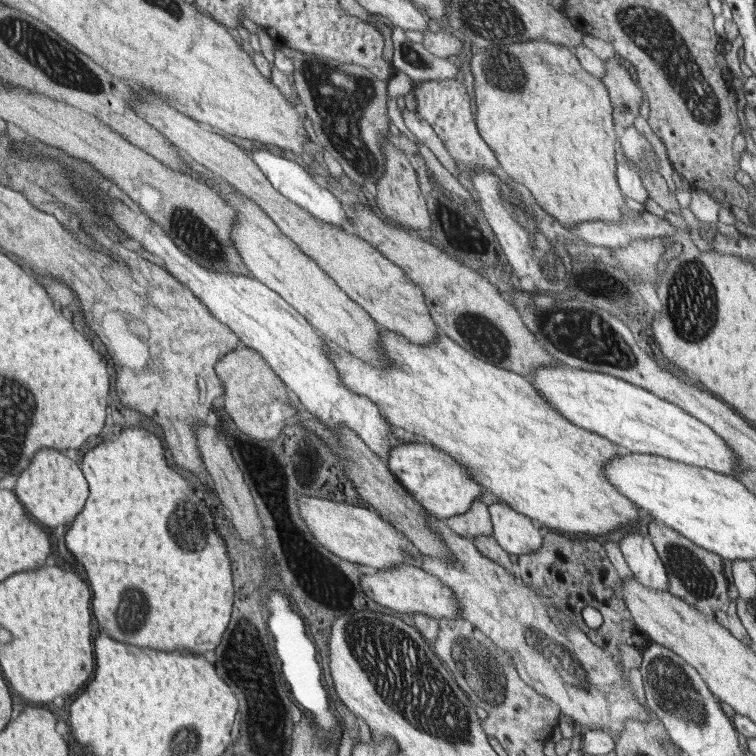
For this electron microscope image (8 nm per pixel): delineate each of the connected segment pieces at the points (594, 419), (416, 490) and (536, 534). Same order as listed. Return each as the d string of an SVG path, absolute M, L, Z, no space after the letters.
M561 364L560 367L541 367L537 372L529 377L530 383L546 397L546 401L578 427L590 429L608 440L612 441L618 448L625 452L636 452L636 454L652 454L662 456L676 462L706 467L708 470L718 472L724 475L734 475L734 470L738 468L738 459L732 447L722 439L712 428L702 421L694 418L690 413L678 407L666 399L662 399L654 393L640 388L638 385L626 382L617 376L604 374L602 372L593 372L578 370Z
M408 442L394 446L388 454L386 466L397 476L398 483L402 483L406 491L438 519L446 520L466 513L482 494L482 485L470 477L466 467L432 443Z
M506 503L489 506L493 537L510 554L530 554L542 546L545 537L530 517L518 513Z

